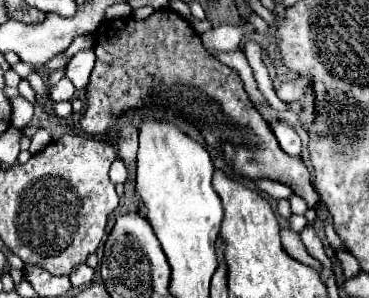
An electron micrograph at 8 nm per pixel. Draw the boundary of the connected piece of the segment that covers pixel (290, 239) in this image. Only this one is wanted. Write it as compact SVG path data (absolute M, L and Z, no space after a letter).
M281 229L281 245L283 245L283 249L285 249L285 253L287 253L289 257L293 257L295 261L305 263L305 265L313 267L317 273L321 273L321 263L307 253L305 245L303 245L301 239L299 239L299 233L293 233L293 231L289 231L289 229Z

